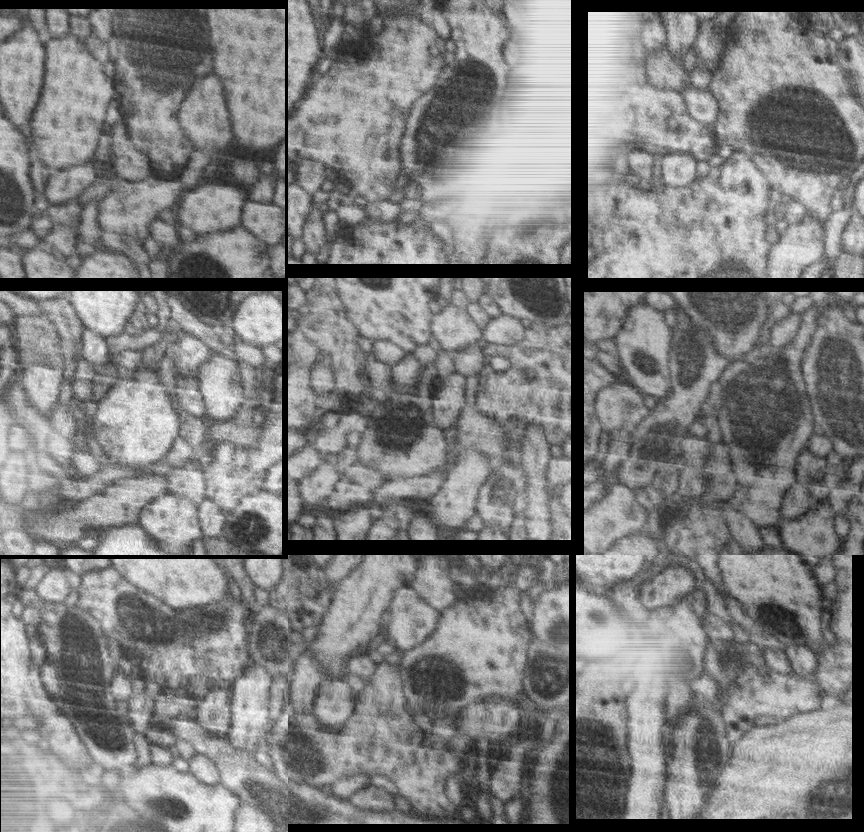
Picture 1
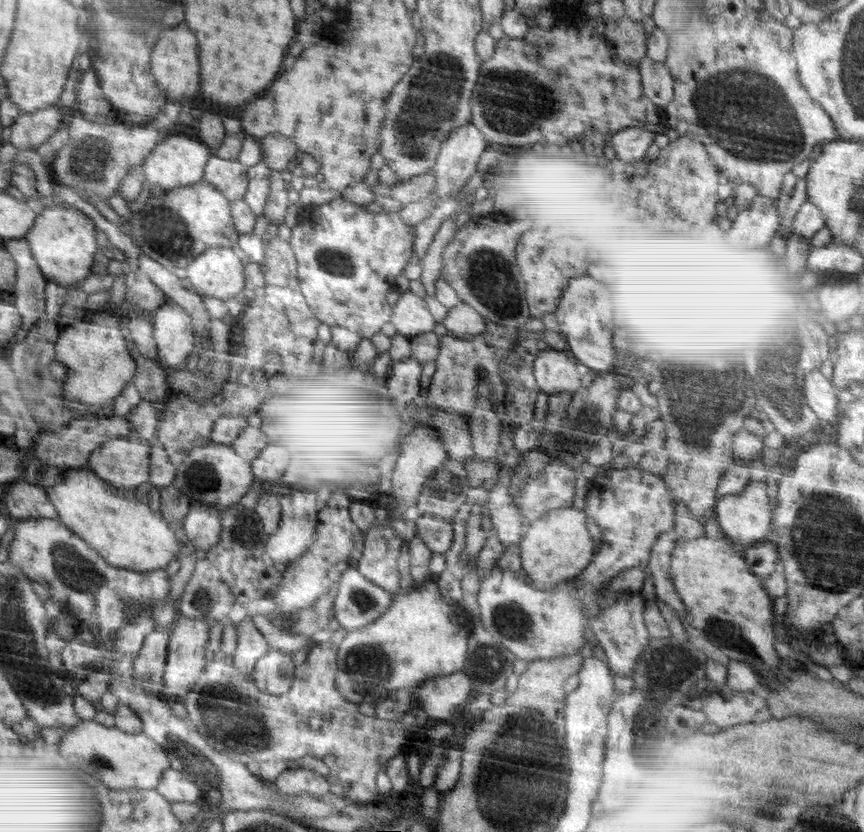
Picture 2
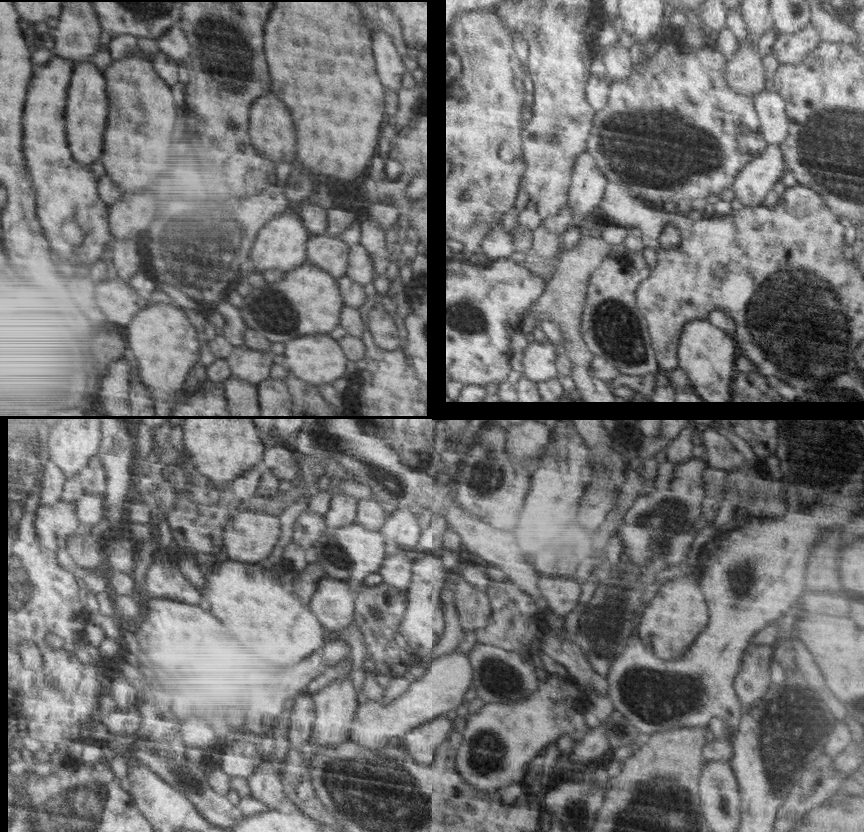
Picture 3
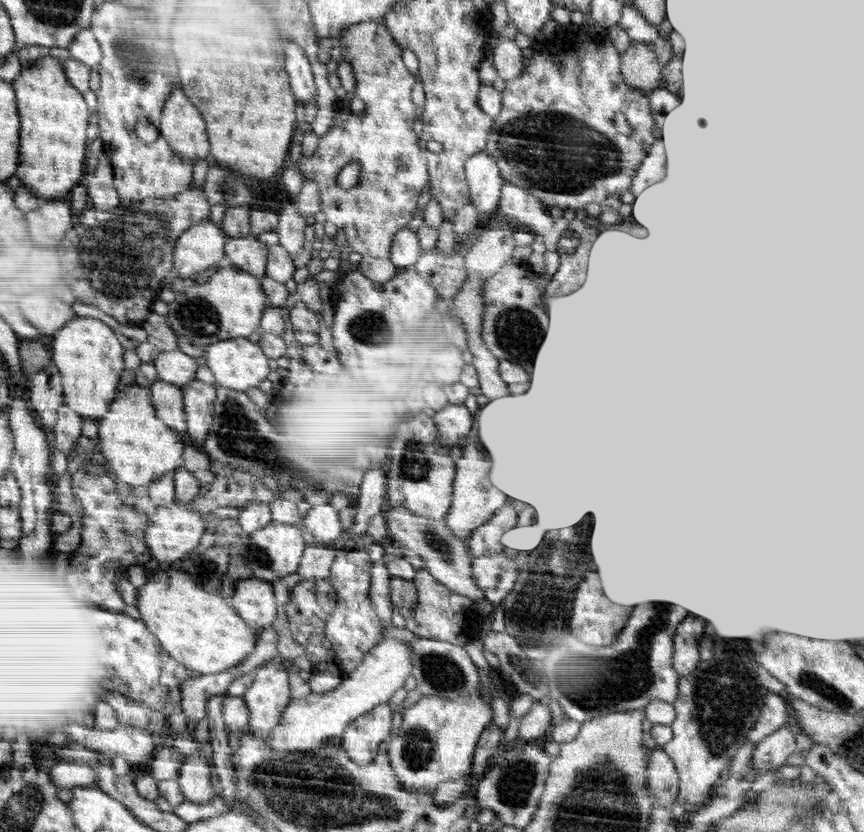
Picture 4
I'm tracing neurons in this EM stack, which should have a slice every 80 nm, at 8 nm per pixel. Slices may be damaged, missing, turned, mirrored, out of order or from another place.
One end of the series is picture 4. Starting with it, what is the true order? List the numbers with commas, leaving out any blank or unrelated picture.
4, 3, 2, 1

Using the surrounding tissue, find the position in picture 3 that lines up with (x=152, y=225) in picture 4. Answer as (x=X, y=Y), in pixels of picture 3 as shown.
(x=234, y=219)

